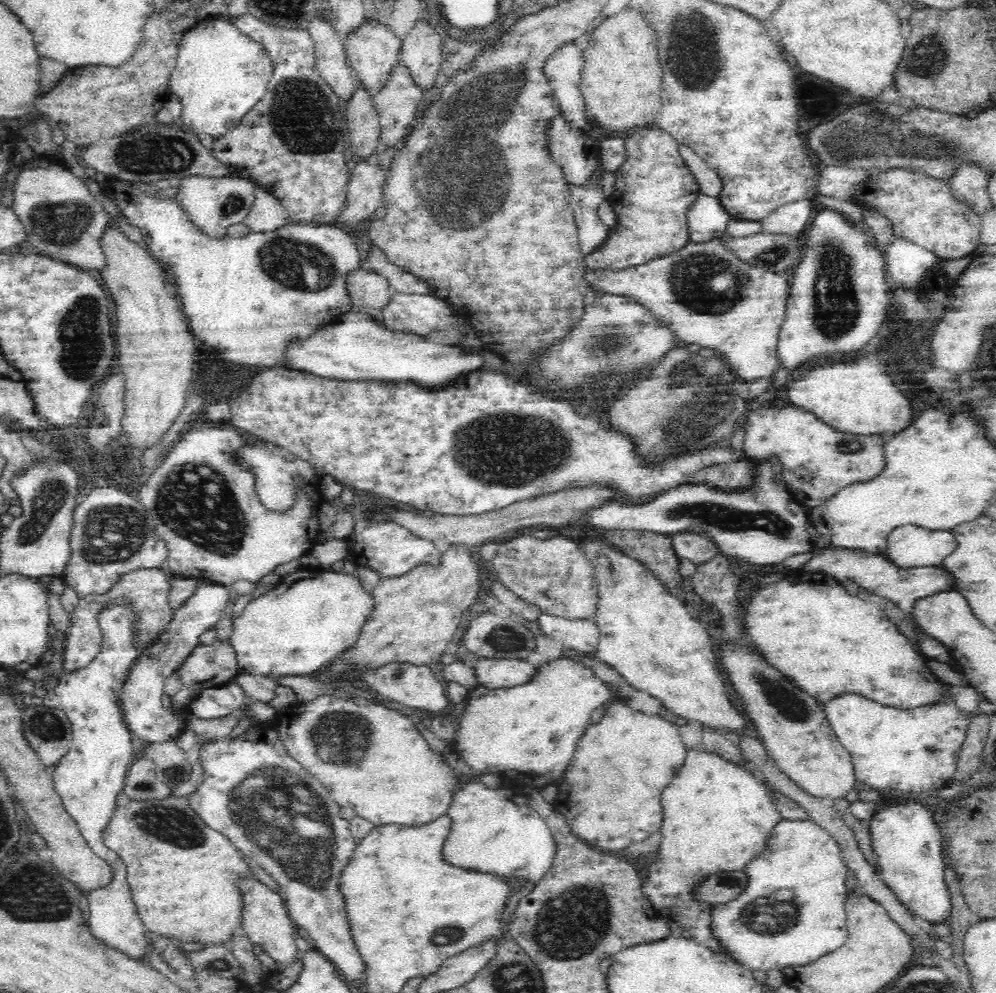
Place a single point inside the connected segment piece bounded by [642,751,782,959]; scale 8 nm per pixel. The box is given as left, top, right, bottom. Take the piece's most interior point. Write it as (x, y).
(717, 817)

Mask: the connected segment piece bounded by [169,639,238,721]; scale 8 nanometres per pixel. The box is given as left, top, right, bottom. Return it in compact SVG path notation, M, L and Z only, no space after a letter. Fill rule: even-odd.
M216 640L210 645L198 645L192 654L185 658L183 665L177 668L182 688L171 697L169 708L184 721L191 716L190 706L197 695L207 688L218 687L228 681L232 681L238 675L238 663L235 650L229 641Z

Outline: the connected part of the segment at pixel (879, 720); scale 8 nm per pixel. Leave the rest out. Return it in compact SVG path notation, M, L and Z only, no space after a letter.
M846 694L844 698L828 702L824 714L837 742L851 755L857 783L860 787L882 792L881 795L886 799L920 794L926 790L938 790L949 784L957 772L957 763L971 716L956 707L950 694L948 698L944 698L942 704L920 706L912 710L896 710L880 706L868 698L860 698L858 694Z

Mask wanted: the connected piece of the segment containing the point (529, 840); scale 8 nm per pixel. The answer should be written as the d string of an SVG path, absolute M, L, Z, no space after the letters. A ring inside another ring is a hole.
M479 782L465 784L454 792L452 804L448 808L448 816L452 822L450 834L446 835L446 840L442 844L442 856L444 862L456 868L464 870L474 870L486 875L496 875L510 880L524 880L530 884L537 884L544 874L548 872L552 864L556 845L549 826L540 814L524 808L509 789L492 789Z

